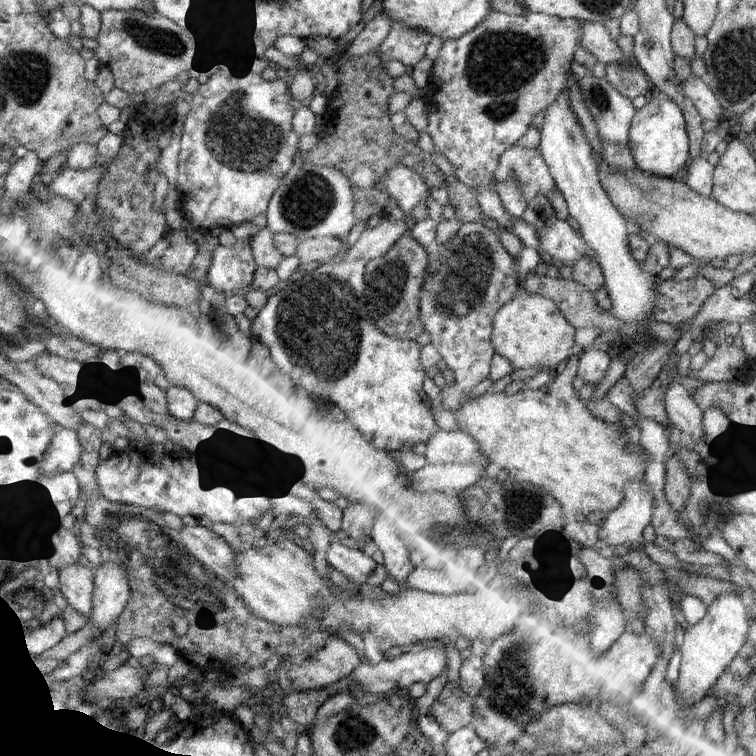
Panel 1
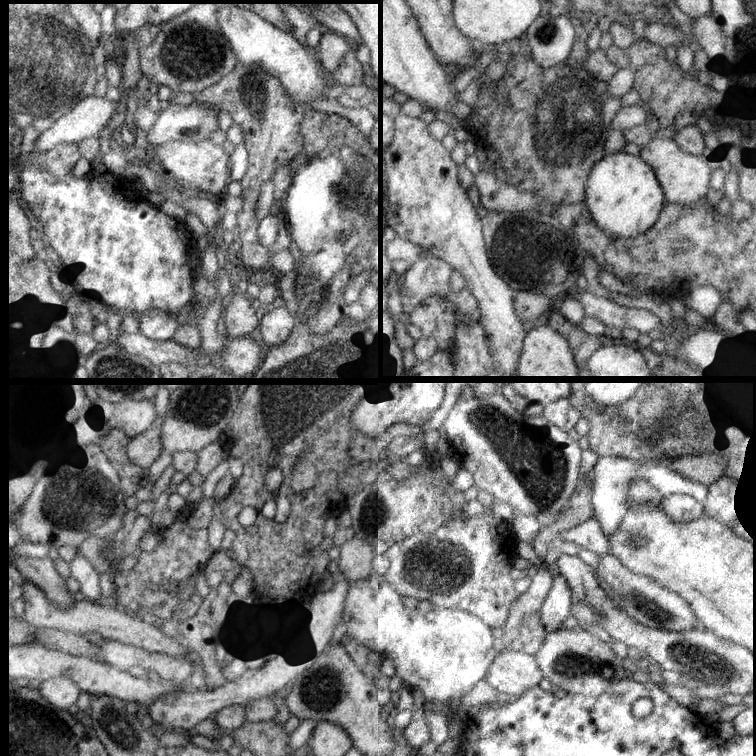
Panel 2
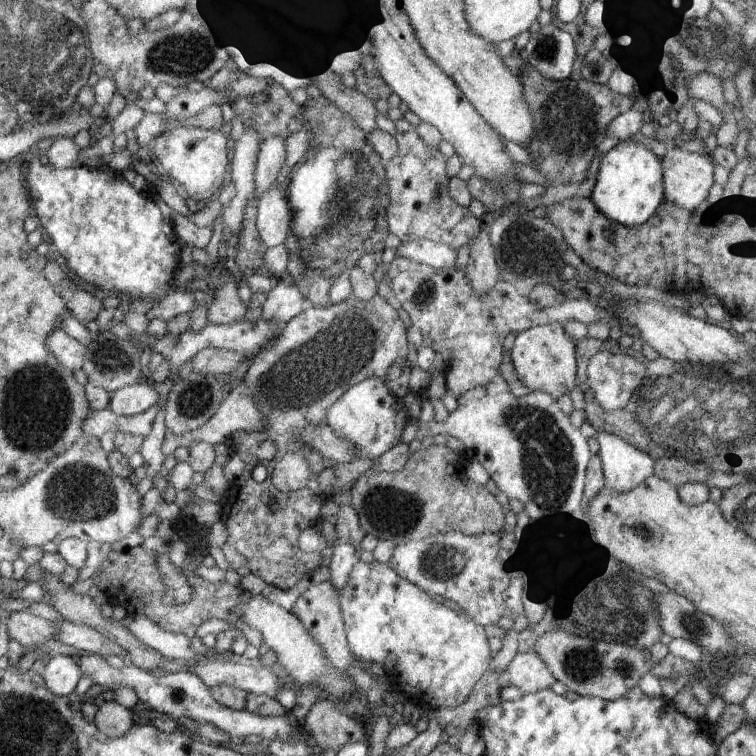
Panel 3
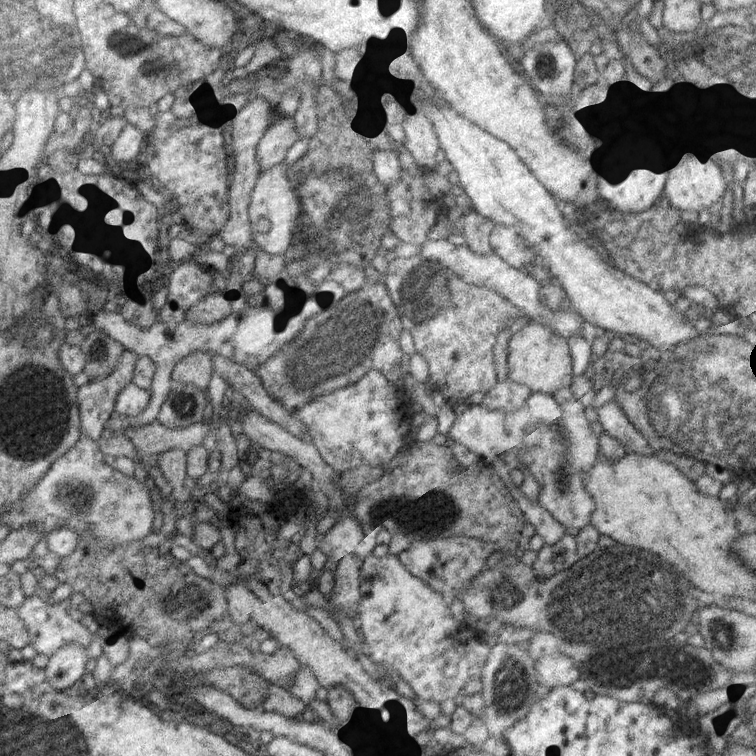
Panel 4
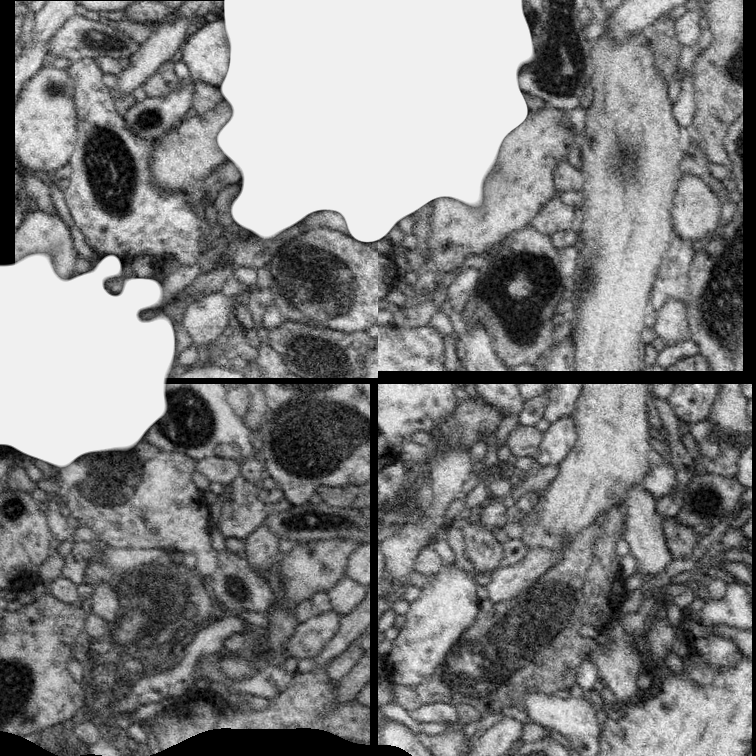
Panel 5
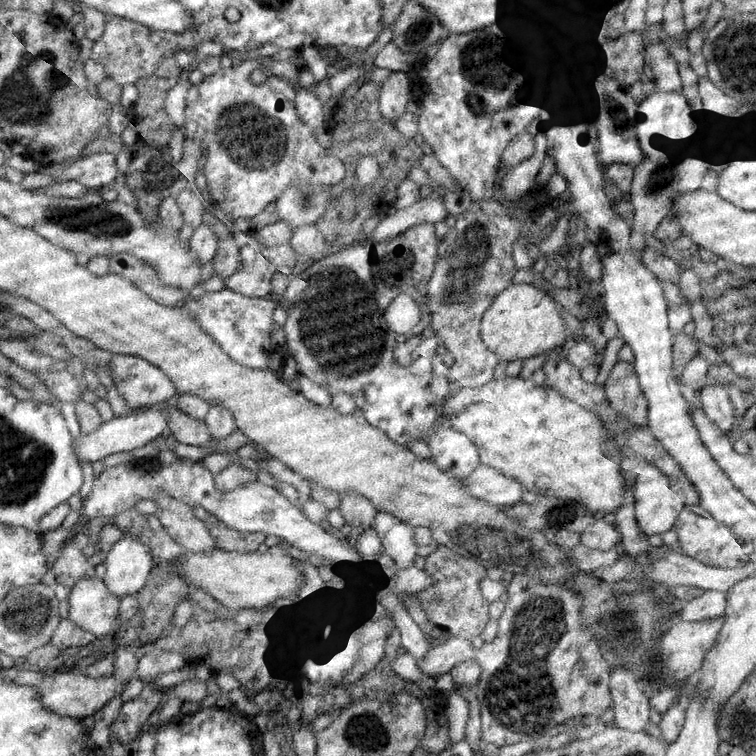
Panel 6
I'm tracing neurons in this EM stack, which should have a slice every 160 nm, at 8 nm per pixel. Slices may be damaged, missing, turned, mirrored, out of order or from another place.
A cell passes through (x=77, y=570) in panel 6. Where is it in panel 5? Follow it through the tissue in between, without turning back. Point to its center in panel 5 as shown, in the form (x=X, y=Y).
(x=448, y=747)

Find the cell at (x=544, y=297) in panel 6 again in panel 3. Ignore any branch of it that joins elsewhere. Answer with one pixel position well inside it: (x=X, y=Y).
(x=545, y=357)

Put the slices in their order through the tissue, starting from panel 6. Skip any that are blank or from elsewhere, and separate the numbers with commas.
6, 1, 5, 4, 3, 2

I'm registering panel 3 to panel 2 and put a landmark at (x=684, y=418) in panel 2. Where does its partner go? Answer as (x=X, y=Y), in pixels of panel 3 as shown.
(x=687, y=413)

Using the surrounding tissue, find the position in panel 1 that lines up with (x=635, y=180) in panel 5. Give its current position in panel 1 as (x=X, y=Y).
(x=614, y=601)

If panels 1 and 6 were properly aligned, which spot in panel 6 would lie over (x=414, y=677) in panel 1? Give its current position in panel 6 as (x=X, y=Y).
(x=417, y=679)

